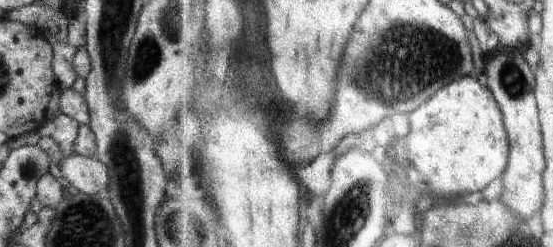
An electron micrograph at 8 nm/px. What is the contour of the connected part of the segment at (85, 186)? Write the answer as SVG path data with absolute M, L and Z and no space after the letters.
M73 154L61 161L59 167L68 179L67 183L72 191L81 191L84 194L107 194L110 175L107 166L97 157L86 158Z

